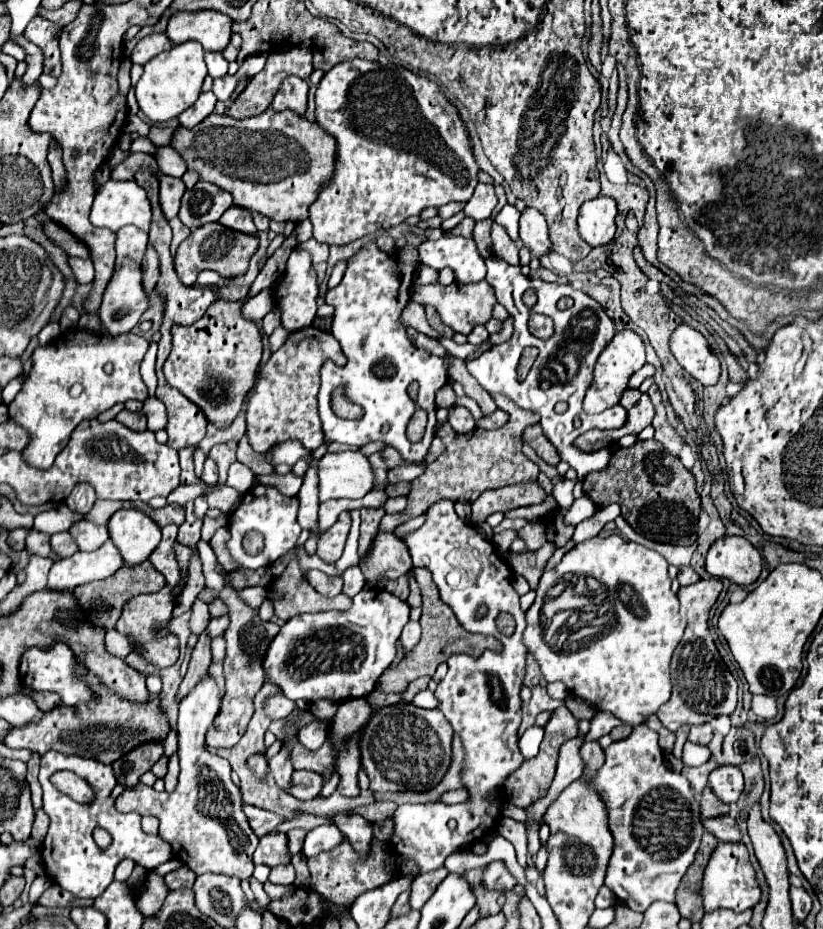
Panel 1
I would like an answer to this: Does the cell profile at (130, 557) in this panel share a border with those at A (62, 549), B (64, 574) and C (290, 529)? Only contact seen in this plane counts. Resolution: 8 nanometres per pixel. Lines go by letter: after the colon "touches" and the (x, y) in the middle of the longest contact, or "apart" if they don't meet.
A: apart
B: touches (117, 550)
C: apart

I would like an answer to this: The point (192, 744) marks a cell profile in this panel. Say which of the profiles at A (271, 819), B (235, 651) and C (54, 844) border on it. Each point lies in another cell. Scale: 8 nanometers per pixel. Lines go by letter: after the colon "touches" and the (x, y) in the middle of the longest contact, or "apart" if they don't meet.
A: touches (248, 822)
B: touches (210, 724)
C: touches (127, 811)

